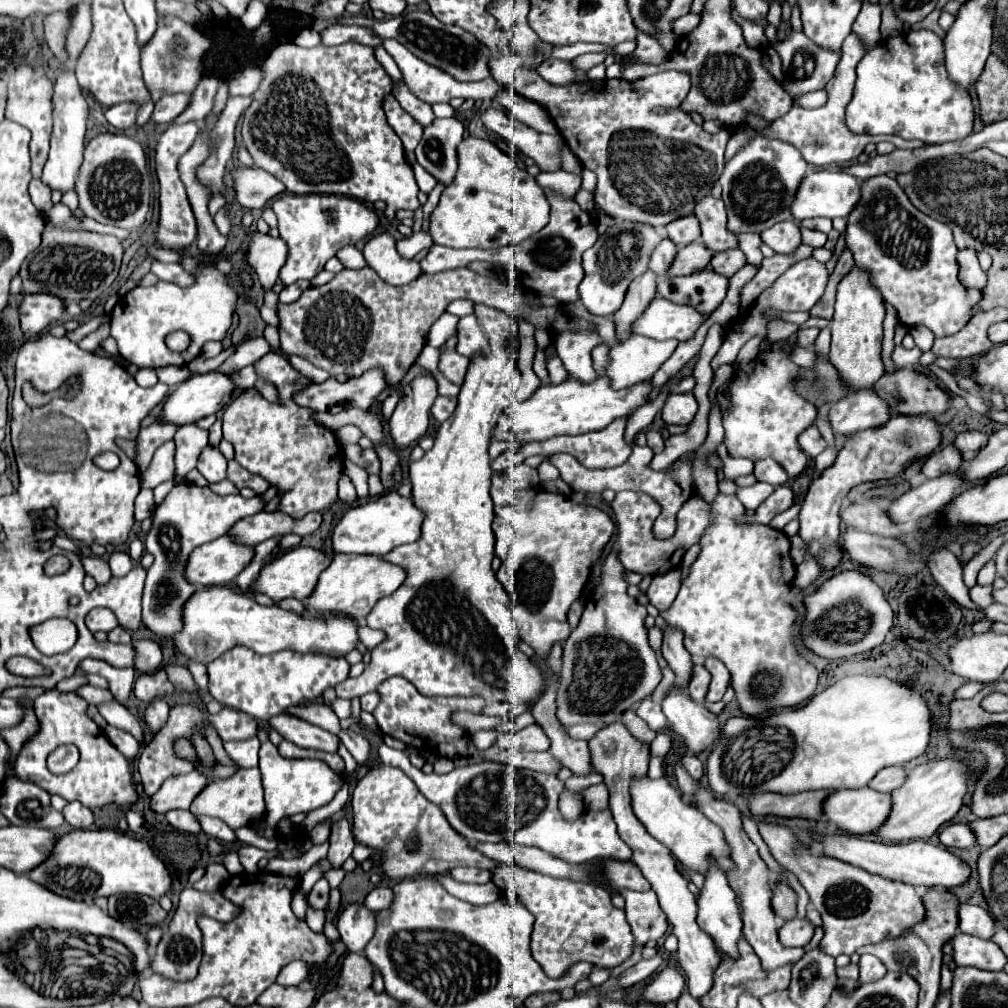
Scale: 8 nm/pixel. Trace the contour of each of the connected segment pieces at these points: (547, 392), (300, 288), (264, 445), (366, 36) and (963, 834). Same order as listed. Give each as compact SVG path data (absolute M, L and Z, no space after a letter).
M599 377L597 381L589 385L581 385L579 381L567 379L561 385L545 385L539 387L527 401L515 403L507 409L507 413L499 419L499 423L493 427L493 441L545 441L555 435L581 435L589 431L597 431L607 427L613 419L631 415L637 407L641 407L647 401L651 387L635 385L633 389L609 389L609 383L605 377Z
M307 279L295 281L293 285L287 285L287 287L279 293L279 301L281 301L281 303L291 303L291 301L299 299L301 293L303 293L305 289L309 289L309 287L311 287L311 281L307 281Z
M267 353L259 361L253 363L257 379L269 381L277 387L279 403L267 401L255 387L245 389L239 393L237 399L233 399L225 411L223 411L223 437L235 447L235 461L245 467L253 475L261 475L265 481L269 481L271 487L277 489L279 505L277 511L289 515L291 519L303 519L311 511L325 511L337 501L337 483L343 475L343 447L337 441L335 433L327 427L323 427L319 421L315 421L315 411L309 407L301 407L293 401L293 395L303 391L305 387L313 385L311 379L301 375L297 369L291 367L287 357L279 353Z
M329 25L323 31L319 31L321 35L321 45L341 45L347 41L357 41L363 45L381 45L381 37L373 37L369 29L365 27L357 27L357 25Z
M947 825L941 833L939 839L945 847L973 847L977 843L975 831L971 825Z

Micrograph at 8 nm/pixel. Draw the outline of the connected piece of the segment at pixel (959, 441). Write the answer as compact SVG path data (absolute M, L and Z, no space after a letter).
M965 431L965 433L959 433L957 439L955 439L955 447L961 451L963 459L969 459L973 457L981 447L987 445L987 435L981 433L981 431Z

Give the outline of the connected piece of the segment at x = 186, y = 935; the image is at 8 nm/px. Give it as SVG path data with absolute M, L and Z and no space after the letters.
M185 887L181 891L179 897L179 905L155 949L155 955L151 959L151 969L159 975L165 975L173 981L189 981L197 975L197 967L201 963L201 931L197 929L195 919L205 913L205 915L217 915L217 919L223 921L233 921L237 917L237 913L241 913L241 907L237 907L235 903L227 901L225 897L221 897L221 891L213 891L213 893L199 893L193 887Z

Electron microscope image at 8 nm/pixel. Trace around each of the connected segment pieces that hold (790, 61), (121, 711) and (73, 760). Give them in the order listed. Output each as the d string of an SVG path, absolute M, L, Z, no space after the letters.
M793 31L783 45L775 45L777 53L783 59L783 73L785 73L785 89L791 97L799 95L799 93L807 93L807 91L817 91L823 89L827 85L827 81L833 77L835 67L839 63L839 53L819 47L817 43L809 41L809 37L805 37L801 31Z
M115 699L113 701L107 701L107 703L99 703L97 709L99 709L99 713L105 717L105 721L109 725L129 731L137 741L143 739L143 729L139 725L139 721L121 703L117 703Z
M75 745L58 747L47 759L48 769L55 774L70 771L79 761L79 751Z

